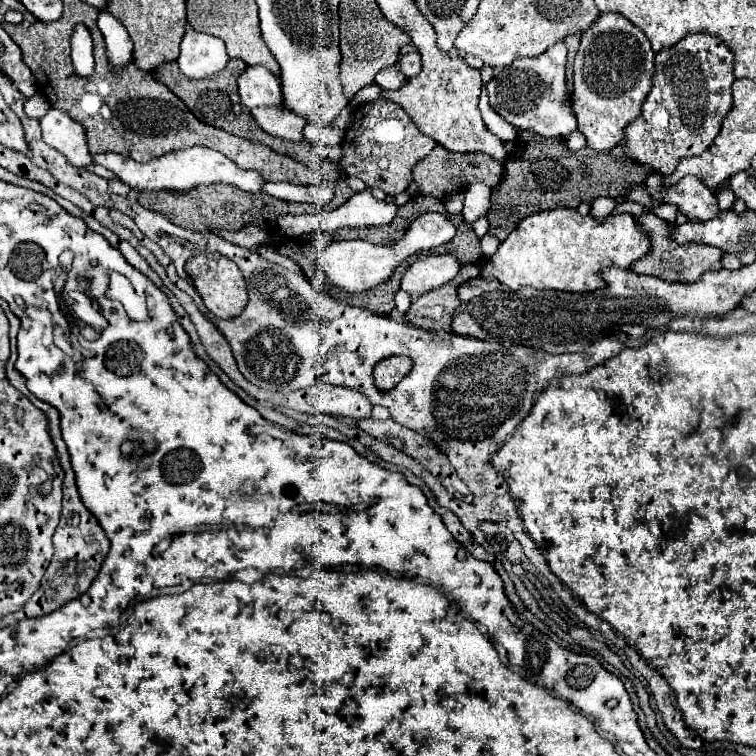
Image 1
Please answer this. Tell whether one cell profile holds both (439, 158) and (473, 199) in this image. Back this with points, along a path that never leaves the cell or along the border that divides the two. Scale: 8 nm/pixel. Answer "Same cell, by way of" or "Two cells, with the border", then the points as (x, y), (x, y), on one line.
Two cells, with the border (463, 193), (466, 192), (466, 189), (468, 189), (470, 185), (473, 185), (477, 182), (485, 183), (486, 185), (489, 185), (491, 188), (494, 189)

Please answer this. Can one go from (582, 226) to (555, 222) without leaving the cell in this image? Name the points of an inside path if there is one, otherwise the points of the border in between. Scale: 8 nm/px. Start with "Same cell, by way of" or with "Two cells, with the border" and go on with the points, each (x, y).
Same cell, by way of (570, 223)

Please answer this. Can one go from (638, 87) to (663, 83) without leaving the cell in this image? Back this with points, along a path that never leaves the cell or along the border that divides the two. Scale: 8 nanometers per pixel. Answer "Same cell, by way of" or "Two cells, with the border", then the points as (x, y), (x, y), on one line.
Two cells, with the border (622, 143), (626, 127), (640, 116), (642, 103), (652, 88), (652, 77), (655, 73), (655, 54)

